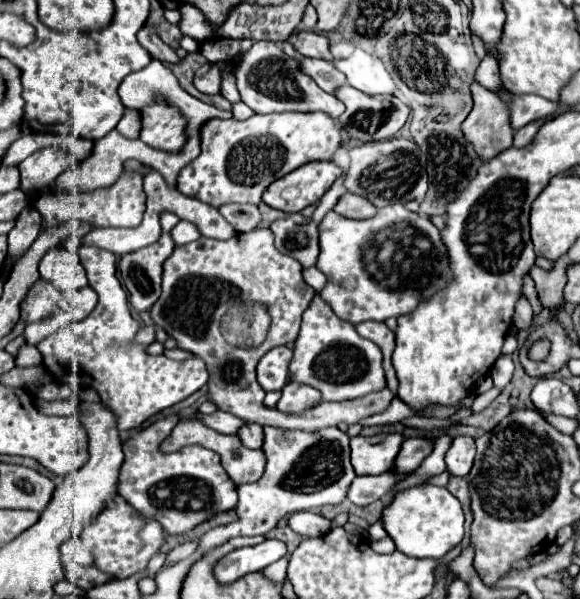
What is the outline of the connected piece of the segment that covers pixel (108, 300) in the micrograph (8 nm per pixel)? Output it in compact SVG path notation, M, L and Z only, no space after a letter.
M79 246L77 253L99 302L83 322L67 324L37 344L43 364L47 370L79 368L83 383L95 384L101 402L115 414L117 428L139 428L155 412L197 392L209 376L205 362L199 358L175 362L167 356L151 356L143 344L135 342L139 322L131 316L127 294L115 276L117 258L101 248L87 246Z

